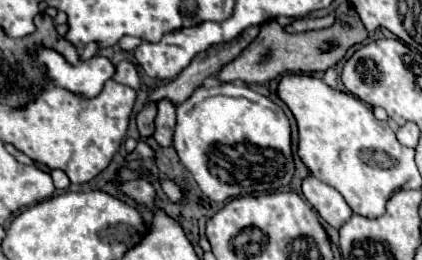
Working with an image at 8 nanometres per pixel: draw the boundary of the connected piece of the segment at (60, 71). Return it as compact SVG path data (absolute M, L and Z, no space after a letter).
M37 47L35 57L39 63L45 65L45 69L47 69L45 75L55 87L63 87L85 99L97 97L101 93L105 81L111 79L115 73L115 65L103 55L95 55L87 61L71 65L55 49Z

